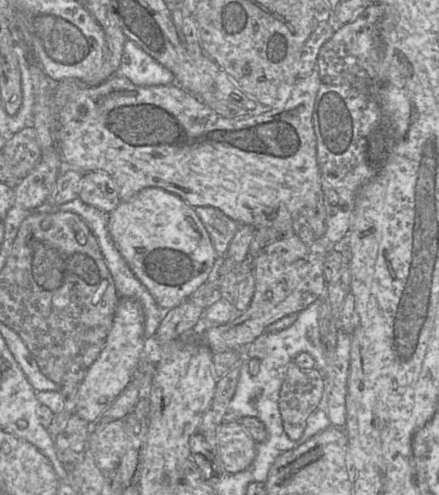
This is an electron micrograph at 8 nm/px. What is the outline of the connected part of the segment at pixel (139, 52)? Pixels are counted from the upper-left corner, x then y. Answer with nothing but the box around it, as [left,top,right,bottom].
[116,39,175,86]

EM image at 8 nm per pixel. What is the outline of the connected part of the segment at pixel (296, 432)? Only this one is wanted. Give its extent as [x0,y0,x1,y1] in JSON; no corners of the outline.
[279,362,324,440]

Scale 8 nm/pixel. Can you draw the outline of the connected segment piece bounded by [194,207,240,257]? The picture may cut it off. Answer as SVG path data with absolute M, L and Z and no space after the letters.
M196 207L194 210L206 228L217 254L224 257L240 224L215 207Z

